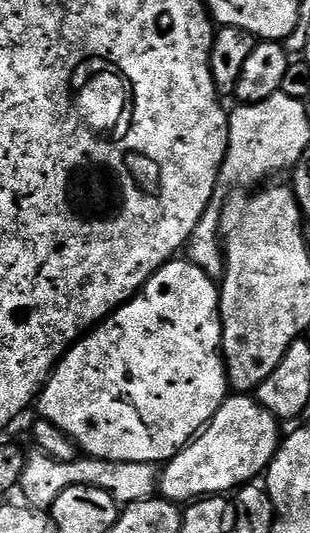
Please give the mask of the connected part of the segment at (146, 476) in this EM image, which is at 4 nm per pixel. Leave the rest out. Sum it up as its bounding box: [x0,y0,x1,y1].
[18,451,161,511]

